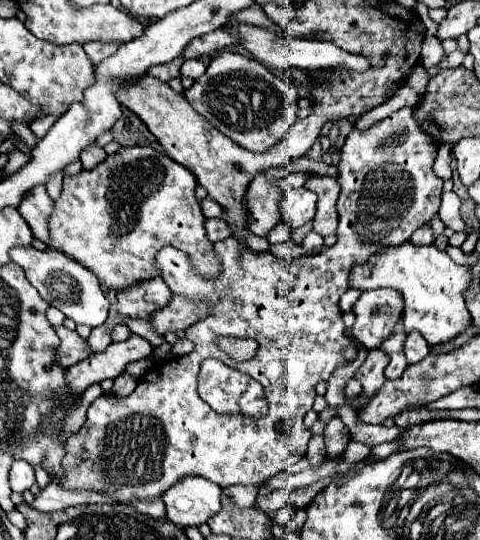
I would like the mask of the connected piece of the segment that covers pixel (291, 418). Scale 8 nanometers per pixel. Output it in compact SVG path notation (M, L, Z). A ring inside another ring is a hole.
M403 107L365 131L357 131L353 127L341 149L341 163L339 163L341 197L337 203L339 209L337 243L331 249L321 251L319 255L301 255L297 259L291 259L289 263L277 259L269 251L257 255L251 249L245 249L245 253L239 255L239 243L233 237L229 237L225 241L213 243L213 253L221 263L221 273L213 279L207 279L199 277L187 253L175 247L163 247L155 257L157 269L161 271L161 279L177 295L209 301L213 305L213 311L209 317L197 321L185 331L189 333L187 337L195 345L195 349L189 355L177 357L177 361L169 359L153 365L151 371L147 371L139 379L137 389L129 397L117 397L113 393L105 393L97 401L93 401L93 405L87 411L85 425L65 443L65 461L63 461L65 477L59 477L57 483L63 489L91 489L97 493L105 493L105 497L111 497L119 503L129 503L161 497L177 481L189 475L201 475L205 479L219 483L221 487L237 483L261 485L265 483L265 479L293 465L297 461L297 455L305 453L307 441L311 437L311 433L303 425L303 417L313 405L315 385L319 381L327 381L337 365L357 355L357 349L343 331L341 311L337 305L341 295L349 289L347 285L349 269L355 263L365 263L373 253L377 253L385 245L399 245L409 241L415 229L419 229L423 223L431 223L433 215L439 209L443 191L443 181L433 171L437 147L439 145L433 145L431 137L425 137L425 133L421 133L417 121L413 121L413 107ZM401 131L409 133L407 143L389 147L389 151L379 149L379 143L383 139ZM397 171L405 171L401 175L401 185ZM217 337L255 339L259 343L259 349L249 361L235 361L225 351L219 349ZM205 357L229 361L229 367L235 367L257 379L265 387L265 397L269 403L267 415L261 419L247 419L241 415L233 417L215 413L197 395L197 373Z

